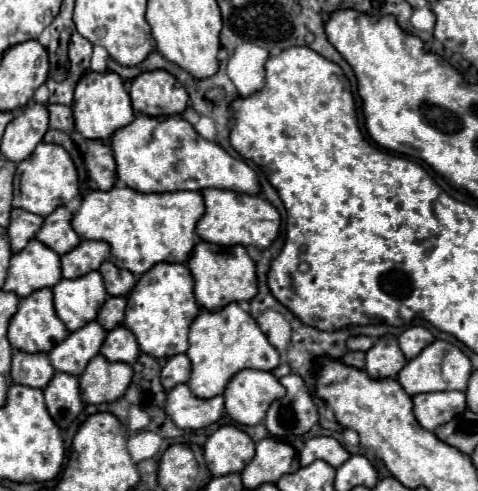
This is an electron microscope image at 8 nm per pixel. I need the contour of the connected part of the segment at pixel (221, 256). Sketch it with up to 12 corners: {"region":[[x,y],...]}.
{"region":[[198,240],[186,260],[196,302],[218,310],[258,292],[244,246]]}

